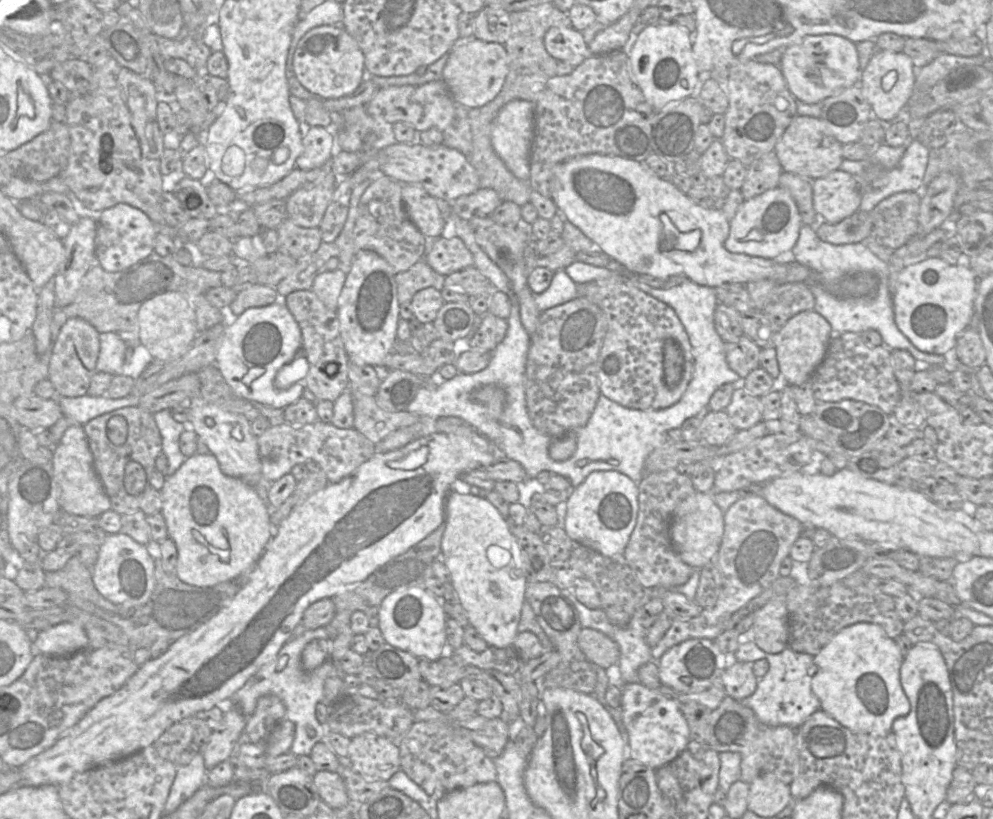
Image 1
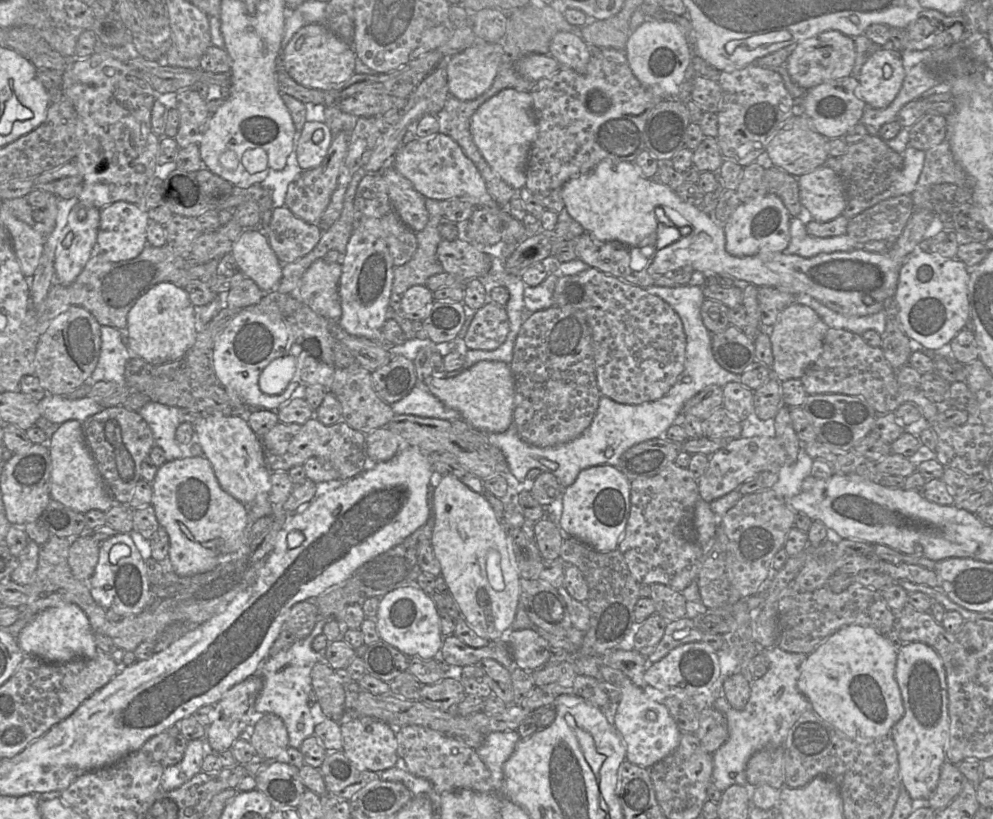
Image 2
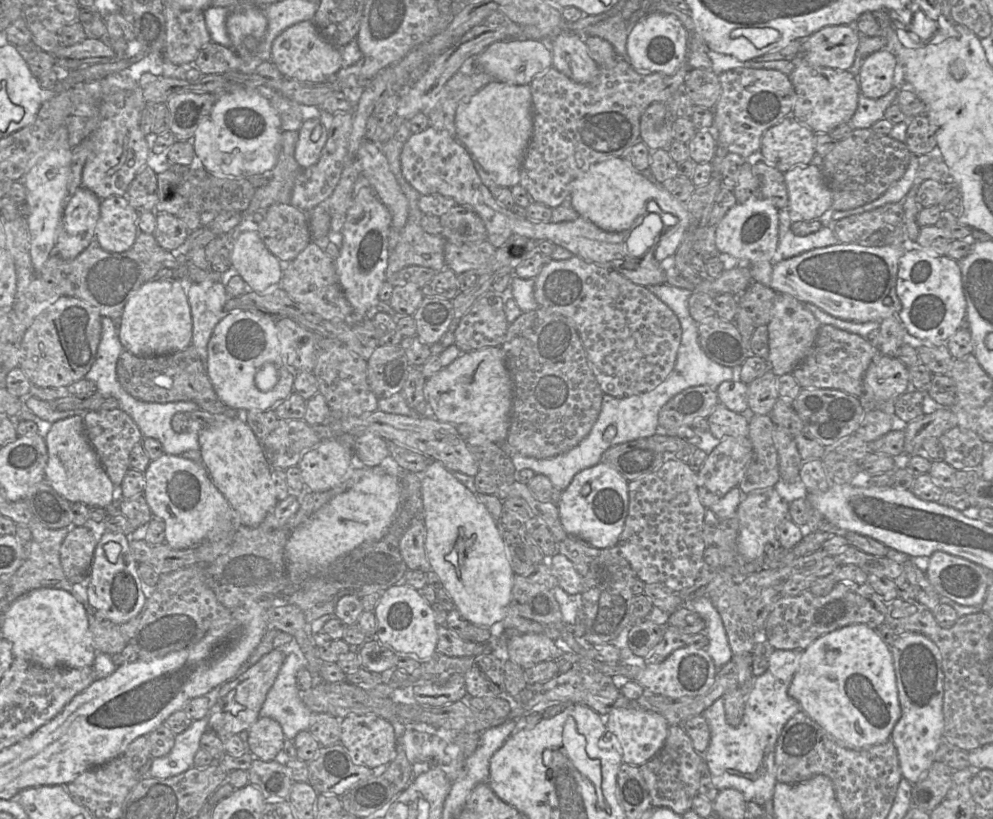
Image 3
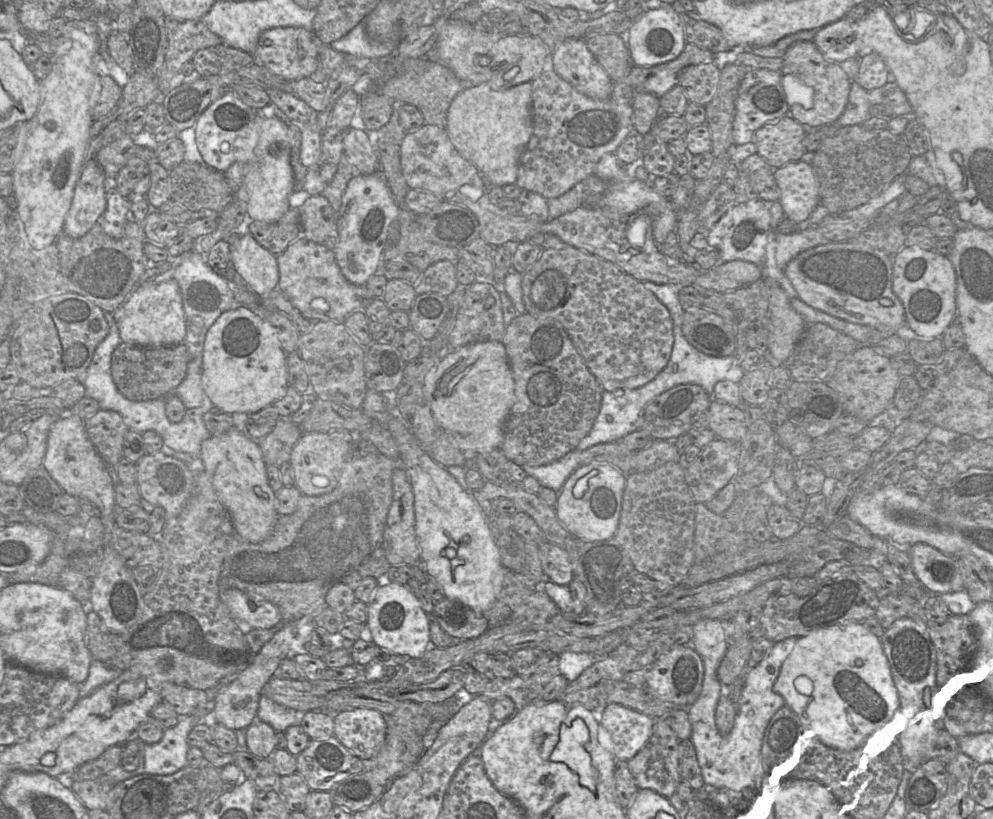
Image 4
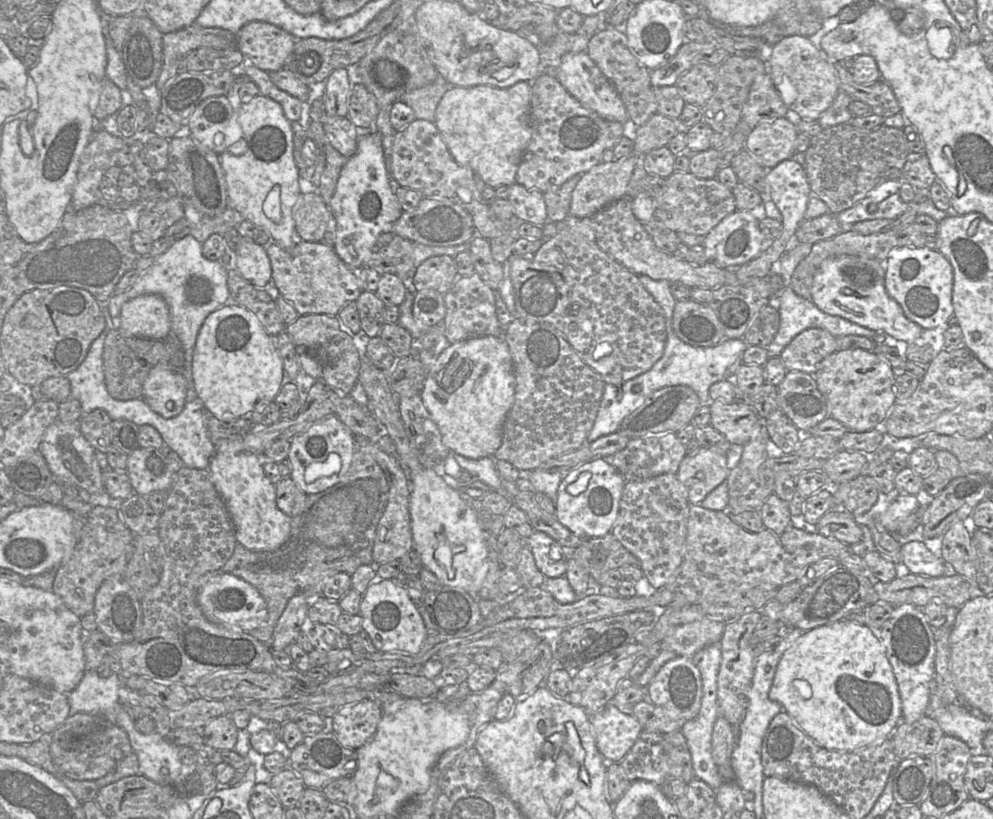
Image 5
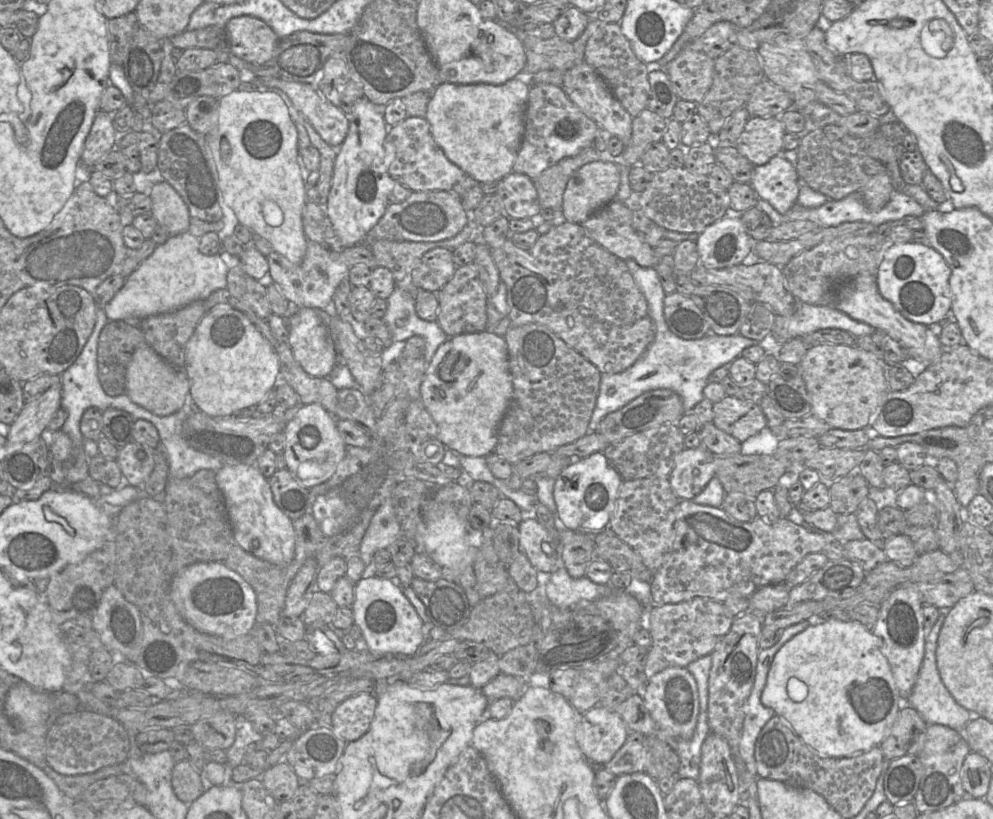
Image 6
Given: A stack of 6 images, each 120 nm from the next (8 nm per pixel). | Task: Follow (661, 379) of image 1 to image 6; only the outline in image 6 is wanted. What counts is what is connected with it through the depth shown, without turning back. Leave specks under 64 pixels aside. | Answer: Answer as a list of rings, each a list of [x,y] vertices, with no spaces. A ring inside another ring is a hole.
[[[566,222],[558,226],[553,226],[549,232],[539,235],[535,244],[528,250],[517,247],[510,238],[497,248],[490,248],[491,257],[497,266],[501,280],[505,283],[507,289],[507,304],[509,307],[508,318],[512,326],[521,326],[524,324],[535,323],[548,327],[560,339],[562,339],[570,348],[577,351],[584,358],[597,367],[600,373],[615,374],[622,372],[632,366],[646,351],[652,343],[655,334],[655,328],[652,319],[648,313],[647,302],[631,276],[625,261],[611,254],[585,232],[581,224]]]

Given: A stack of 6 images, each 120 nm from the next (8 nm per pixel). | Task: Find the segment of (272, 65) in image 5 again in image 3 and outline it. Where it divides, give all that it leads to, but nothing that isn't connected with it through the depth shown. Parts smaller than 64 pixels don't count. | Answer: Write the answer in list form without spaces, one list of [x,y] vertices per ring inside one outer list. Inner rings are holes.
[[[313,21],[299,22],[277,36],[271,47],[271,62],[284,77],[317,83],[334,78],[344,66],[340,49],[322,37]]]

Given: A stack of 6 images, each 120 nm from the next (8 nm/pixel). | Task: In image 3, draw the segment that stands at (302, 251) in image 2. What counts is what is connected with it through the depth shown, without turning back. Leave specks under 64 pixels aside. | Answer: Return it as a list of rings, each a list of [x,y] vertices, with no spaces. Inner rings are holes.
[[[290,203],[269,206],[257,233],[279,261],[293,260],[312,241],[307,214]]]

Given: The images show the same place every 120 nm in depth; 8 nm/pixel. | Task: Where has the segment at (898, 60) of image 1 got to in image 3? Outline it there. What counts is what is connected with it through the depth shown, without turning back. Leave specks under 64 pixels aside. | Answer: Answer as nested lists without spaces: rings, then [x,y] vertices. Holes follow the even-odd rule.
[[[880,50],[868,56],[858,75],[860,92],[873,99],[886,95],[893,88],[897,63],[896,56],[886,50]]]

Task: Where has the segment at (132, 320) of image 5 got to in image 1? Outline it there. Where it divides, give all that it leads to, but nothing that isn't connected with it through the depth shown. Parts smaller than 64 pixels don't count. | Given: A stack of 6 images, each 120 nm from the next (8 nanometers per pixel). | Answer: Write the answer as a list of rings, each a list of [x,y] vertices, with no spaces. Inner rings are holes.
[[[169,291],[146,300],[138,311],[139,341],[154,360],[171,361],[182,356],[198,333],[194,310],[179,292]]]

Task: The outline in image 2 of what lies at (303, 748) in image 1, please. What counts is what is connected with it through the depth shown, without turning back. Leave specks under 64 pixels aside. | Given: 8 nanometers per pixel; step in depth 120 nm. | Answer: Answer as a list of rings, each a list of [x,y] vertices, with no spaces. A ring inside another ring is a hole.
[[[319,619],[309,636],[298,639],[289,648],[269,656],[255,674],[259,675],[263,682],[254,705],[256,716],[274,714],[280,717],[288,732],[289,746],[296,749],[299,749],[306,738],[314,735],[315,723],[308,702],[308,694],[312,689],[311,671],[316,663],[325,661],[325,658],[324,652],[313,650],[312,643],[323,633],[325,624],[330,620],[333,619]]]

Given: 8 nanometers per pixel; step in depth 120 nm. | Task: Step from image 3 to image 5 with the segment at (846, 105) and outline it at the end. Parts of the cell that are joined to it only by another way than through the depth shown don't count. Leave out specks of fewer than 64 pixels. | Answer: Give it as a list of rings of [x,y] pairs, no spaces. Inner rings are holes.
[[[790,35],[769,47],[765,60],[767,73],[787,108],[800,119],[817,121],[840,92],[839,77],[834,62],[809,37]]]

